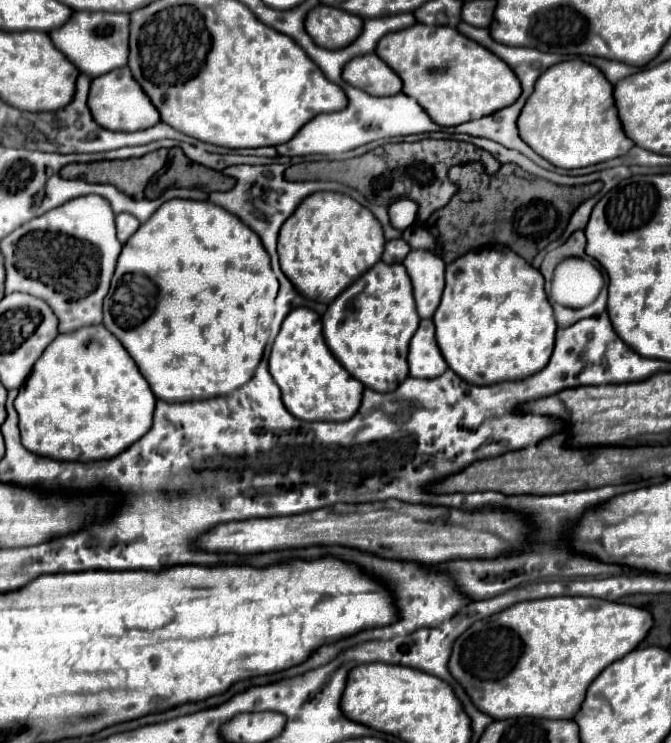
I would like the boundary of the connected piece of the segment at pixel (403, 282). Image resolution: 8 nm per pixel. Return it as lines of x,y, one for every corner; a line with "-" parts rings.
375,263
363,277
347,287
323,315
323,335
339,363
365,387
389,393
409,377
407,349
419,327
413,287
401,263

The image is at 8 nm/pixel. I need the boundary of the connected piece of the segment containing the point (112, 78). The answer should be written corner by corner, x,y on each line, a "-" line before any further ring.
127,67
115,69
111,73
105,73
97,79
91,81
91,91
89,91
89,111
93,119
109,131
139,131
153,127
159,121
159,111
155,111
153,103
143,95
143,89
135,79
131,79
131,71

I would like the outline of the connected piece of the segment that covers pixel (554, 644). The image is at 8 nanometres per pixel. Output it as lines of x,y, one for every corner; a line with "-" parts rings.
551,597
551,599
535,599
535,601
521,601
515,603
513,607
495,613
483,621
475,621
453,645
453,653
449,659
449,673
455,677
455,681
465,689
465,693
471,697
471,701
475,703
475,707
493,717
493,719
519,719
519,717
533,717
533,719
571,719
575,715
575,711
581,707
583,699
585,699
585,691
591,685
591,681
607,667
611,665
615,659
621,659
623,655
627,655
629,651
633,651
649,633
653,625
651,615
645,609
639,607
631,607
631,605
621,605
621,603
611,603
611,601
603,601
603,599
591,599
591,597

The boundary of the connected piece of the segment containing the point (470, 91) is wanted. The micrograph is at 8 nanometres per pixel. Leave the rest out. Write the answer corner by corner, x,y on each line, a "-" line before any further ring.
415,23
403,31
387,33
375,51
403,81
403,93
415,99
425,113
443,127
461,125
491,115
521,95
515,73
489,49
467,39
453,27

